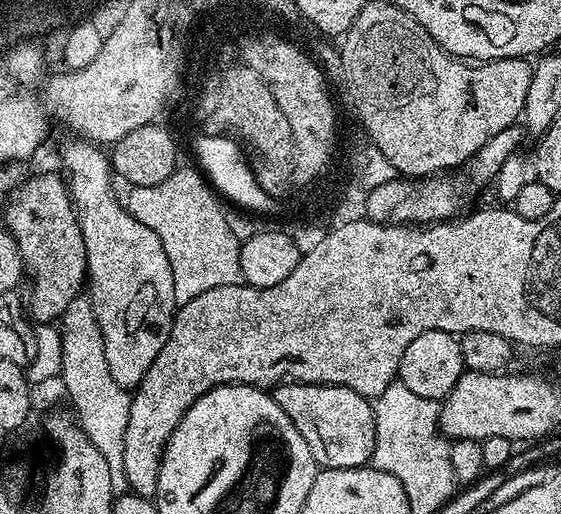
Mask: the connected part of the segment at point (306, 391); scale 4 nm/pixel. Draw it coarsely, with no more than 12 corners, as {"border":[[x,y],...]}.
{"border":[[281,382],[317,467],[358,468],[374,452],[373,403],[345,386]]}

